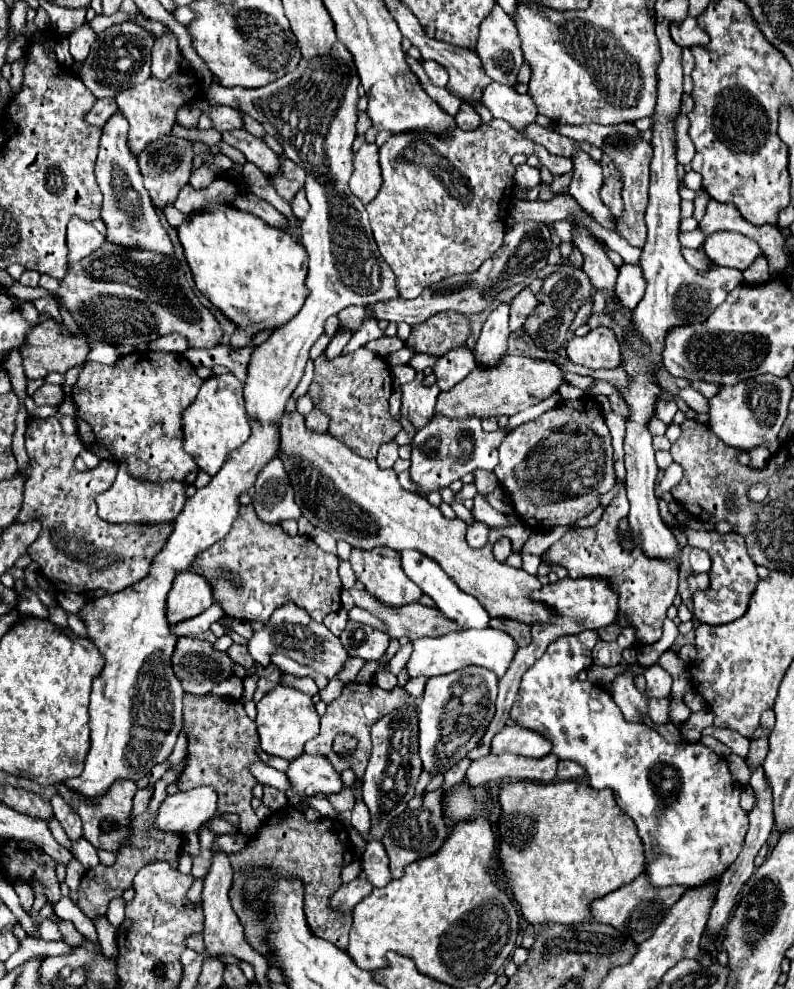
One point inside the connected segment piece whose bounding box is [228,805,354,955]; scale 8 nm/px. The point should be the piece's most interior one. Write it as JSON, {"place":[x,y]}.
{"place":[315,851]}

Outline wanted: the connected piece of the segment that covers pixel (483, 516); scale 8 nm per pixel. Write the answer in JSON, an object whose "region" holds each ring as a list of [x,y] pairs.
{"region":[[[480,493],[474,497],[472,515],[474,515],[476,521],[482,521],[482,523],[486,523],[486,525],[490,525],[490,527],[510,527],[510,525],[512,525],[510,521],[516,519],[514,515],[506,515],[506,513],[494,511],[494,509],[484,501],[484,497],[482,497]]]}

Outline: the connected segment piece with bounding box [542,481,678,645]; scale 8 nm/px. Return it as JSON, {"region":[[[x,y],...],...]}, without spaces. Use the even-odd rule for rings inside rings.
{"region":[[[622,481],[620,489],[618,489],[618,495],[604,509],[604,515],[598,521],[598,525],[586,527],[586,529],[576,529],[576,533],[564,535],[560,541],[556,541],[542,555],[542,563],[546,563],[548,567],[554,567],[554,565],[566,567],[566,571],[572,579],[578,579],[578,577],[608,577],[616,585],[616,591],[620,593],[620,613],[624,613],[630,619],[630,623],[636,627],[638,643],[648,645],[648,643],[656,643],[660,639],[662,623],[666,619],[666,611],[672,605],[674,597],[678,595],[678,569],[670,561],[652,561],[652,559],[644,557],[644,553],[640,553],[640,545],[636,545],[636,539],[628,531],[626,531],[626,537],[634,543],[634,549],[626,551],[622,547],[622,543],[618,539],[618,521],[628,515],[628,507],[630,505],[628,505],[628,497],[626,497],[626,481]]]}

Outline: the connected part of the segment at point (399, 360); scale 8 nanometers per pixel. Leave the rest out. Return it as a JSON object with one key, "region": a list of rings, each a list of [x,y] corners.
{"region":[[[404,347],[404,349],[400,349],[400,351],[390,353],[390,355],[388,355],[388,363],[390,363],[392,367],[396,367],[396,365],[406,363],[412,355],[414,355],[414,351],[412,351],[412,349],[408,349],[408,347]]]}

